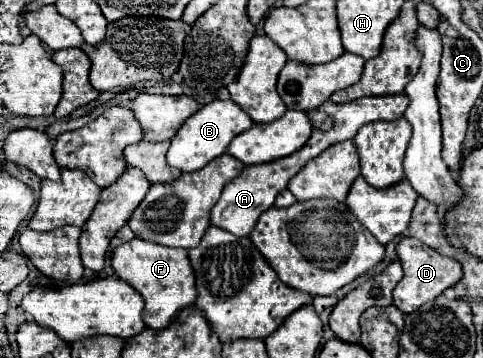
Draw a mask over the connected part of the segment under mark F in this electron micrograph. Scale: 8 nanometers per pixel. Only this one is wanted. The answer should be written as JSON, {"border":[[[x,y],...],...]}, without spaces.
{"border":[[[134,237],[132,241],[120,245],[112,253],[112,269],[120,279],[130,283],[144,297],[142,319],[152,329],[164,329],[172,323],[174,315],[196,301],[194,271],[190,267],[188,251],[174,247],[160,247],[158,243],[148,243]]]}

